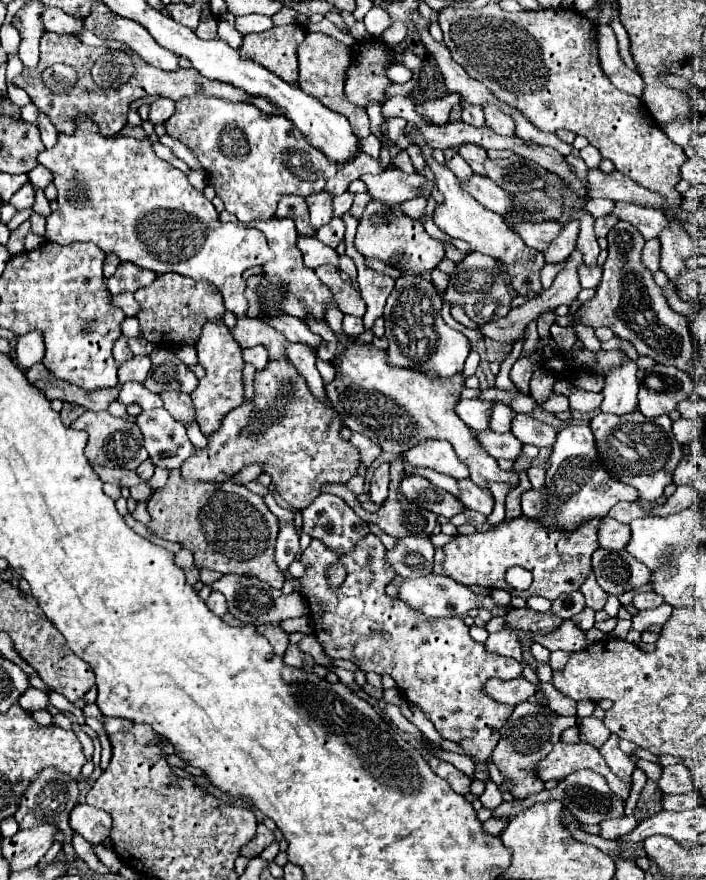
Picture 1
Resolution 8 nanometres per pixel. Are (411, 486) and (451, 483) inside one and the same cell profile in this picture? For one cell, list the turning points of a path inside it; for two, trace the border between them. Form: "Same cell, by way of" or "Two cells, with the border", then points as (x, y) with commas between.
Two cells, with the border (406, 474), (427, 478), (435, 486), (458, 497)

